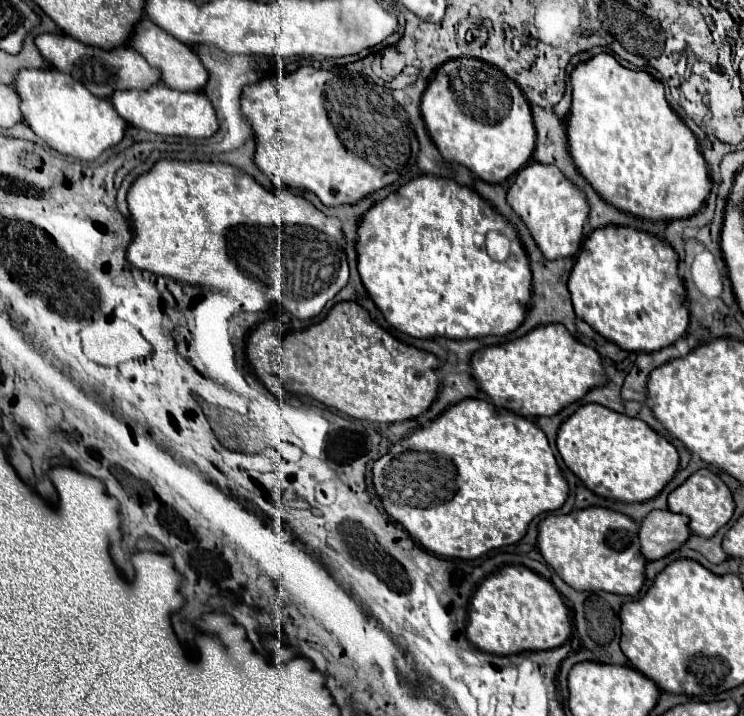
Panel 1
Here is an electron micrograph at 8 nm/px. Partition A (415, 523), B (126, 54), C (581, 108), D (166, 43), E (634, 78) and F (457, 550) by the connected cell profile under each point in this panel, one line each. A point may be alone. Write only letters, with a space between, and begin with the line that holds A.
A F
B
C E
D

